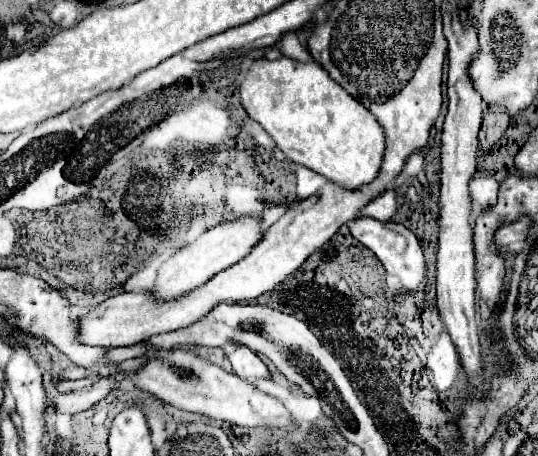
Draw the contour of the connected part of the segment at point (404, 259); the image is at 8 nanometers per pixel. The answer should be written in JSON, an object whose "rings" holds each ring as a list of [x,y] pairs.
{"rings":[[[360,216],[352,224],[348,224],[348,230],[362,246],[372,250],[380,258],[386,272],[390,276],[396,276],[404,288],[414,290],[424,280],[424,266],[426,264],[424,264],[422,248],[418,244],[418,238],[406,226],[396,224],[396,222],[380,222],[370,216]]]}

